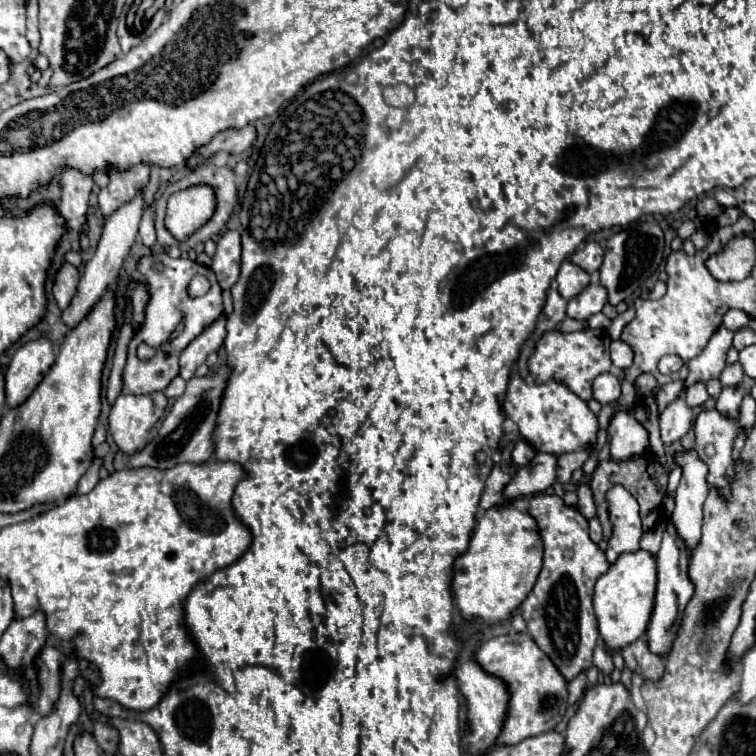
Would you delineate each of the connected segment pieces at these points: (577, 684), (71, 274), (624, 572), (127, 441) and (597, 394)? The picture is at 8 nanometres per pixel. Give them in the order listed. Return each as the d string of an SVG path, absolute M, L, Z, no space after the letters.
M581 673L569 683L569 703L575 703L583 695L583 689L585 689L585 673Z
M63 263L55 275L53 281L53 297L57 301L57 305L61 309L65 309L77 289L77 281L79 281L79 271L71 265L71 263Z
M647 551L623 553L617 563L609 567L605 575L601 575L595 583L593 593L593 609L597 617L597 629L605 643L607 653L619 651L631 643L635 643L647 629L649 613L653 609L655 597L655 559Z
M119 395L109 415L109 431L117 447L127 455L135 455L147 445L149 431L163 417L167 397L161 395Z
M601 373L599 377L595 377L593 381L593 397L601 403L615 403L621 397L621 383L615 375L611 373Z

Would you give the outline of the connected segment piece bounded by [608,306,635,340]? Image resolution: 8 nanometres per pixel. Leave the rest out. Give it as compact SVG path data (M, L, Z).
M630 306L624 313L619 314L611 322L611 325L608 329L609 337L612 340L619 340L623 327L631 320L633 320L634 317L635 317L635 309L632 306Z

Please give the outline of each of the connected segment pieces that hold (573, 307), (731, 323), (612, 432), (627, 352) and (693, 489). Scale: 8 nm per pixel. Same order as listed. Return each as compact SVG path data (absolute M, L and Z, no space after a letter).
M589 285L583 293L573 297L567 305L567 317L585 321L591 315L599 313L607 303L607 291L601 285Z
M729 309L725 319L723 319L723 327L727 329L735 329L739 331L741 327L745 327L749 323L749 317L743 313L743 311L735 311L735 309Z
M617 411L607 427L611 459L621 463L631 459L633 455L645 453L649 447L649 433L647 429L629 413Z
M613 341L611 343L611 361L613 361L613 365L627 369L633 361L633 349L623 341Z
M685 451L677 455L677 463L683 467L683 477L679 481L675 493L675 511L673 511L673 525L683 537L687 549L695 549L701 537L701 517L703 517L703 503L709 493L707 485L707 465L697 457L695 451Z

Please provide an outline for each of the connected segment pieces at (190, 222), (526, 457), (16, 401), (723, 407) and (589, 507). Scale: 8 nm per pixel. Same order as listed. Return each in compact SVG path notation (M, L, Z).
M207 185L189 187L169 197L165 227L177 237L185 239L199 229L215 211L215 195Z
M519 439L517 443L515 443L515 449L513 449L513 453L511 453L511 459L513 459L513 463L515 465L527 465L531 459L535 457L535 449L527 443L527 441L523 441L523 439Z
M49 339L25 343L11 359L5 375L7 407L21 405L35 391L39 381L47 375L55 361L53 345Z
M739 385L735 389L725 387L721 391L721 395L717 397L717 411L723 413L723 417L727 419L737 419L739 417L739 405L745 397L745 389Z
M581 483L579 489L577 489L577 495L579 495L579 503L577 503L577 509L583 517L591 519L595 515L595 503L593 503L593 495L591 495L591 489L587 483Z

